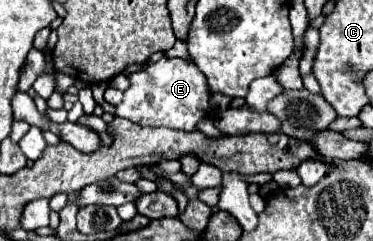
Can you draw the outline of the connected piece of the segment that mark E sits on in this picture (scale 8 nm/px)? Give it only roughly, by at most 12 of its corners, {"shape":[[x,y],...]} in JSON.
{"shape":[[183,58],[129,76],[115,106],[139,126],[195,130],[209,84]]}

